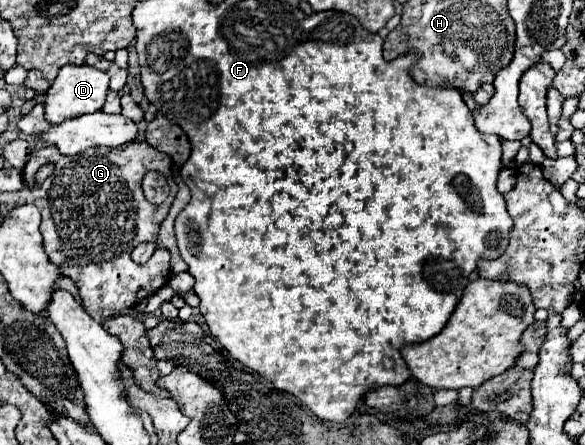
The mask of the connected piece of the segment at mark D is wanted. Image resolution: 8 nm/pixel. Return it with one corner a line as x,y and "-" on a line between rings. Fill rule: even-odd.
64,65
58,71
58,77
52,81
50,89
46,91
46,101
44,101
44,109
46,109
46,121
50,125
60,123
60,119
68,119
74,115
82,115
82,113
94,113
100,111
106,99
106,91
108,91
108,81
110,77
100,71
94,69
90,65

